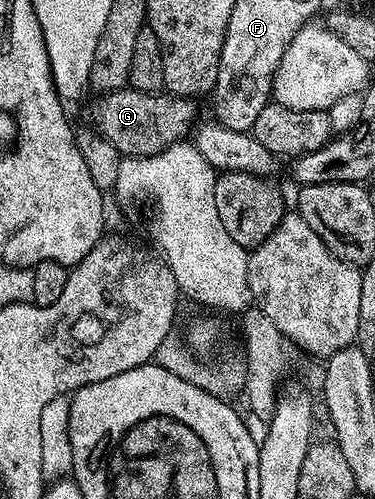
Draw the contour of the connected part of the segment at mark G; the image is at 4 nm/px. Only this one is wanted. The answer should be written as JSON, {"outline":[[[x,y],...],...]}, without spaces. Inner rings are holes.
{"outline":[[[131,88],[105,93],[96,102],[92,110],[92,122],[97,134],[100,134],[121,156],[152,157],[176,142],[183,142],[193,133],[197,125],[197,103],[191,98],[180,98],[176,94],[161,92],[147,94]]]}

